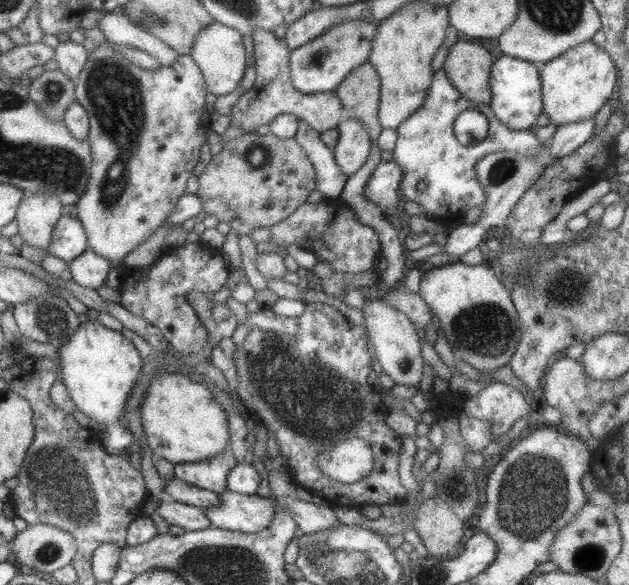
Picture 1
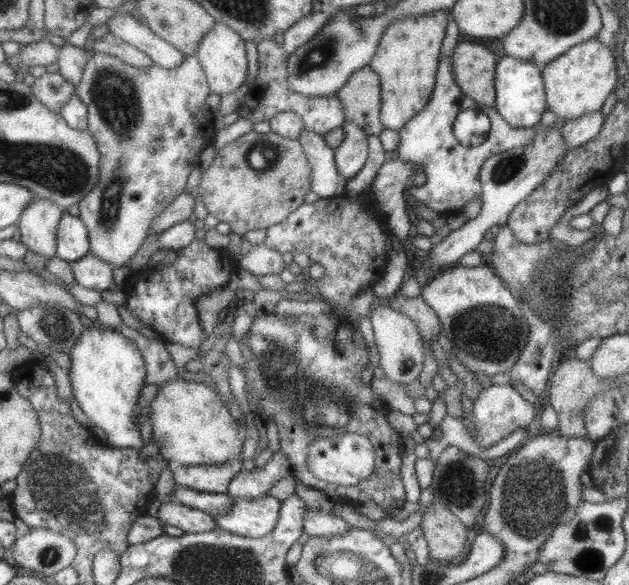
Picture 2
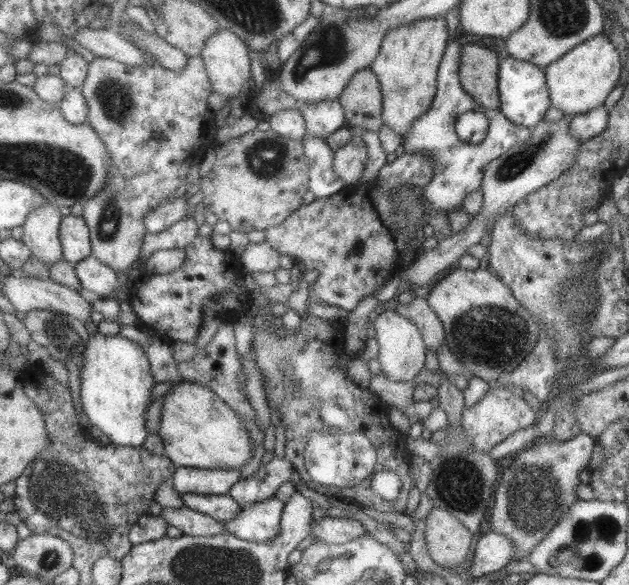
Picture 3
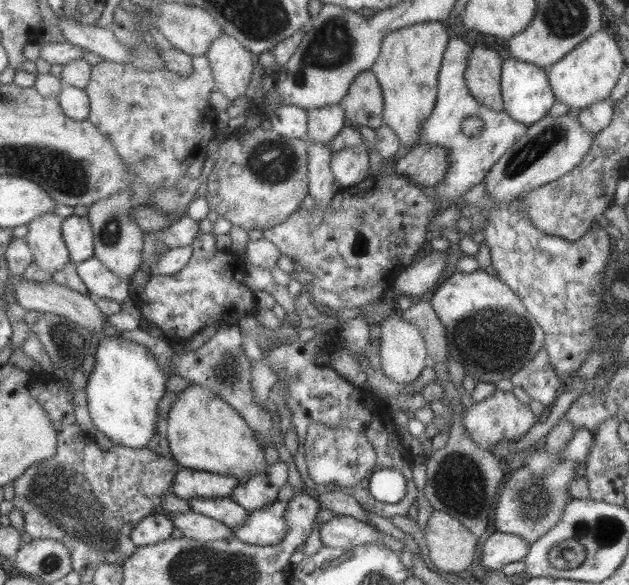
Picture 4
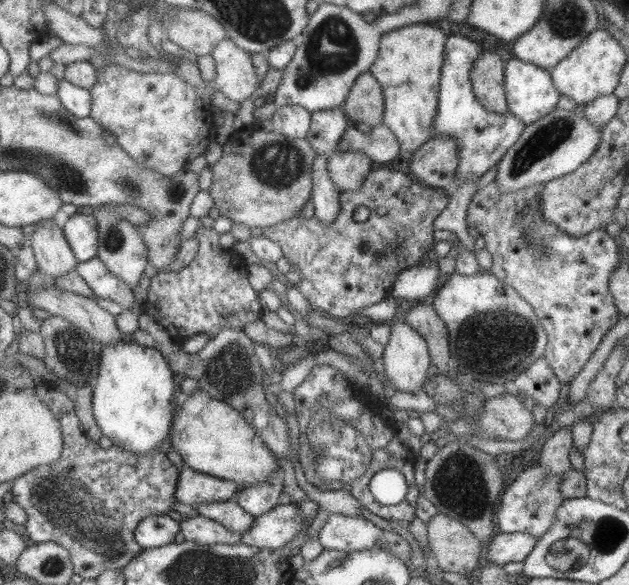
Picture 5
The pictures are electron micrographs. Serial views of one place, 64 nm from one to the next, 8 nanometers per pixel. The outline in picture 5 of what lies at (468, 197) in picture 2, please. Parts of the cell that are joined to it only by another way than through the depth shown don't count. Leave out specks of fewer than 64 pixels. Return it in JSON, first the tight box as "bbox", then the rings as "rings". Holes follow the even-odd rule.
{"bbox":[433,34,525,179],"rings":[[[449,34],[445,41],[445,50],[443,51],[443,60],[440,71],[439,92],[437,100],[437,112],[433,116],[433,137],[437,135],[449,135],[455,139],[457,149],[459,149],[459,162],[457,162],[457,172],[455,175],[463,179],[479,179],[481,175],[503,156],[503,153],[519,138],[519,135],[525,129],[525,125],[510,115],[499,116],[498,113],[485,110],[483,105],[473,95],[471,82],[469,81],[471,66],[477,60],[477,56],[483,52],[483,48],[473,42],[473,39],[463,38],[461,34]]]}

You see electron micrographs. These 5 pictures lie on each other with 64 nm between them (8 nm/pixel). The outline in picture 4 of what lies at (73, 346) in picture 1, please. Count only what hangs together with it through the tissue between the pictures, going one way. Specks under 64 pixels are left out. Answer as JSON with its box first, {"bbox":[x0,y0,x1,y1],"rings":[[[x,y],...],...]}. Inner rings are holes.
{"bbox":[84,335,169,449],"rings":[[[119,335],[100,337],[93,357],[95,357],[93,372],[87,376],[84,392],[87,411],[95,429],[103,433],[112,445],[131,449],[146,448],[149,440],[156,433],[160,434],[157,428],[157,402],[165,394],[163,386],[169,376],[165,376],[163,369],[157,365],[157,359],[153,359],[153,355],[145,346]]]}

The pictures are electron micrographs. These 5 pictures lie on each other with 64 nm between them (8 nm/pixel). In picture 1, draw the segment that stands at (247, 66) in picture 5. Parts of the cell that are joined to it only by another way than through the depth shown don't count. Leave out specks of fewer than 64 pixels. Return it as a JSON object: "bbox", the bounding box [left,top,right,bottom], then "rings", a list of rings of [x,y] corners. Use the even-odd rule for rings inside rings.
{"bbox":[188,21,245,97],"rings":[[[216,21],[197,32],[188,55],[197,63],[208,93],[218,97],[229,94],[239,87],[245,72],[245,51],[243,48],[239,32]]]}

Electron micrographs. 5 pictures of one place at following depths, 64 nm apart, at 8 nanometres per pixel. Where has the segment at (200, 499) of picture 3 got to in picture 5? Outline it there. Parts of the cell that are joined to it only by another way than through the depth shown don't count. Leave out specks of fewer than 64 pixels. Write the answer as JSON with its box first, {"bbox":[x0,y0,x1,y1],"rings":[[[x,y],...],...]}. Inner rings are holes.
{"bbox":[195,502,253,534],"rings":[[[236,502],[202,503],[195,507],[198,514],[209,518],[231,530],[241,534],[253,526],[253,517],[243,511]]]}

